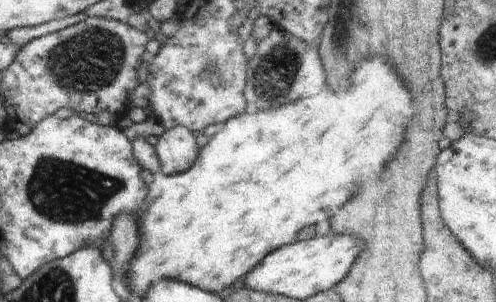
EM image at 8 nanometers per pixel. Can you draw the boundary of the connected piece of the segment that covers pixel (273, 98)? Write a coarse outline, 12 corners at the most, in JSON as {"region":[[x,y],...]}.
{"region":[[273,28],[247,63],[250,110],[324,86],[319,50]]}

